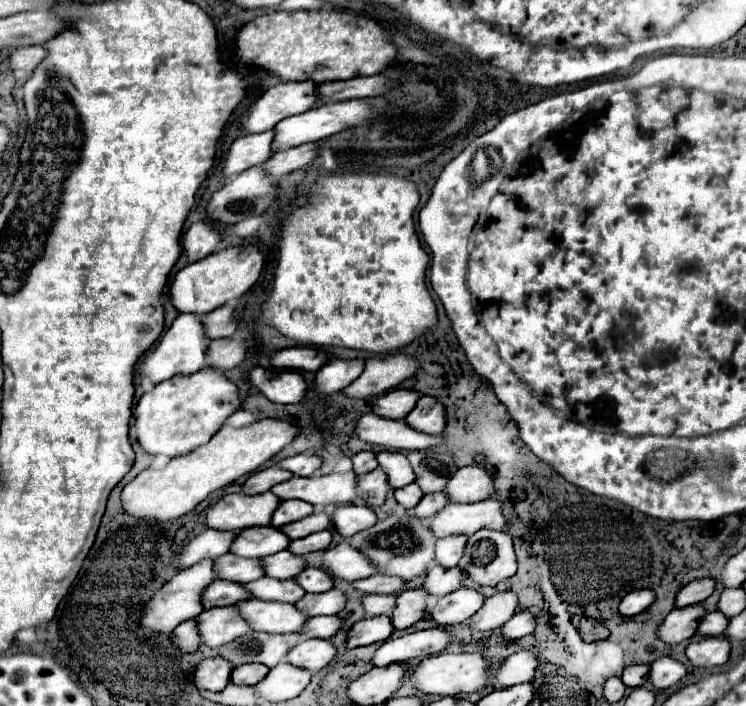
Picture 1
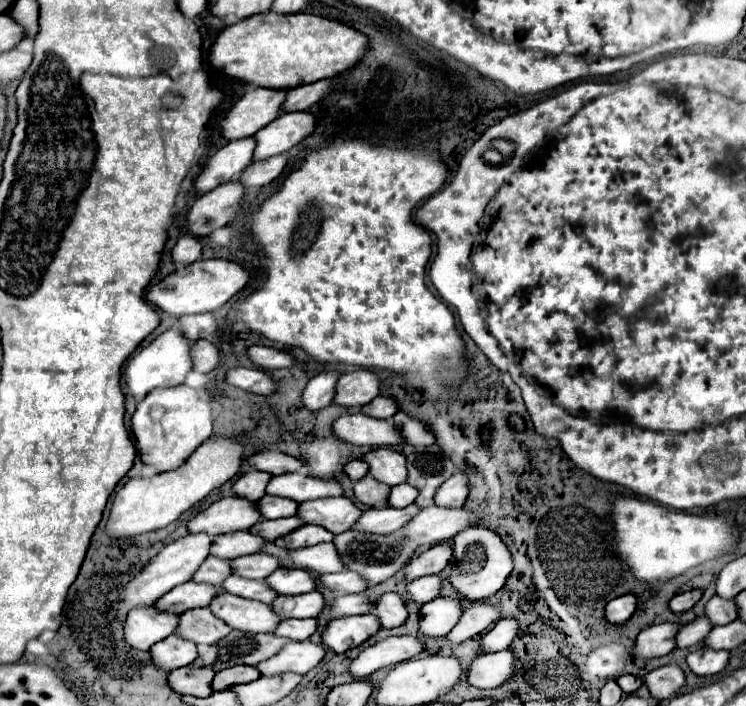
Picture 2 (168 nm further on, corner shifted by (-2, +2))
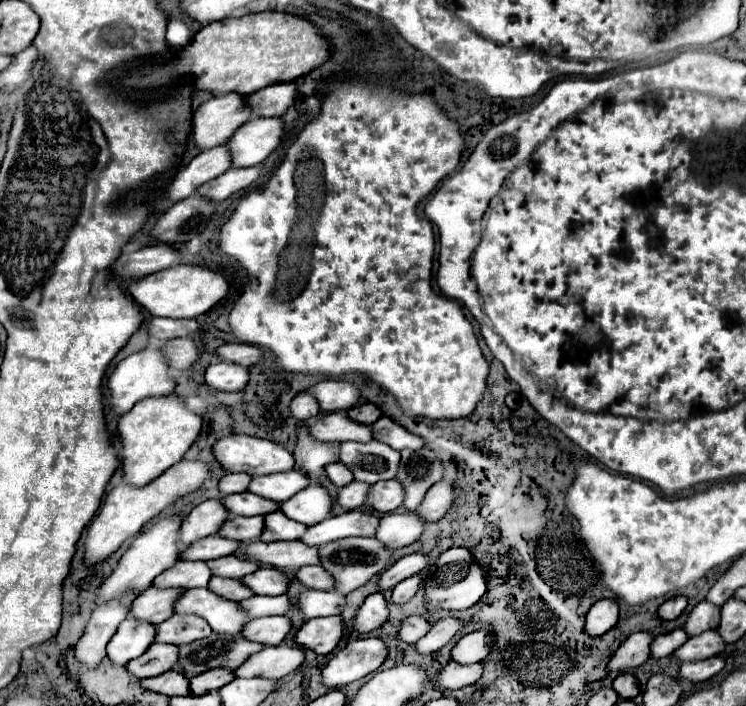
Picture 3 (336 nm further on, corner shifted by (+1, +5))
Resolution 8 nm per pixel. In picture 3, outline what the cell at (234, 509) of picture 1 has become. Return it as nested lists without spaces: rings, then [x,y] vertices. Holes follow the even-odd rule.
[[[209,499],[197,505],[181,525],[181,543],[191,545],[197,539],[209,537],[217,533],[217,529],[227,521],[231,515],[225,511],[219,499]]]

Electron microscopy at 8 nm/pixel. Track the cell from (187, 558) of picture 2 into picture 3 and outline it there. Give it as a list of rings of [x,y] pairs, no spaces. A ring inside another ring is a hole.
[[[129,593],[129,597],[117,597],[117,601],[109,601],[91,613],[83,637],[73,647],[75,659],[79,663],[93,669],[103,661],[105,645],[117,631],[119,623],[129,615],[129,605],[135,597],[135,593]]]

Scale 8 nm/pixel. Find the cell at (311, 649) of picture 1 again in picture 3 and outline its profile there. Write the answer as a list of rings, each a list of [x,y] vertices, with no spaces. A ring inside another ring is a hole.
[[[277,645],[263,647],[261,651],[247,657],[245,665],[235,669],[235,677],[265,677],[265,679],[281,679],[295,671],[303,663],[305,655],[301,647],[293,645]]]

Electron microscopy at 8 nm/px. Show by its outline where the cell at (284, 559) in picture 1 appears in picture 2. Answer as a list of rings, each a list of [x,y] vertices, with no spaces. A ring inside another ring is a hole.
[[[256,552],[250,556],[240,556],[232,560],[234,574],[244,578],[268,578],[274,570],[280,568],[280,560],[266,552]]]

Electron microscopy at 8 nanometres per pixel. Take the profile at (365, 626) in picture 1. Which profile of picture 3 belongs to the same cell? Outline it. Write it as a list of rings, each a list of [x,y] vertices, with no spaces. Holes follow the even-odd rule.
[[[319,617],[309,619],[295,633],[295,643],[303,649],[311,649],[319,655],[331,653],[343,635],[341,617]]]

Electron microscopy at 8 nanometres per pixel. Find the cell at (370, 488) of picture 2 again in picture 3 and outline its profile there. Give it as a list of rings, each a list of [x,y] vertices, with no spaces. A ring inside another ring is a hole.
[[[353,481],[347,487],[341,487],[337,493],[337,505],[343,511],[355,511],[363,507],[365,501],[365,493],[369,491],[369,485],[361,485],[361,481]]]

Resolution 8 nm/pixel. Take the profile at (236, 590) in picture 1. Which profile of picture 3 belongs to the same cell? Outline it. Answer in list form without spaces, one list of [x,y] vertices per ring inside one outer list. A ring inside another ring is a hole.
[[[149,587],[131,603],[131,615],[137,621],[147,621],[159,625],[173,615],[173,601],[181,595],[183,589],[157,589]]]

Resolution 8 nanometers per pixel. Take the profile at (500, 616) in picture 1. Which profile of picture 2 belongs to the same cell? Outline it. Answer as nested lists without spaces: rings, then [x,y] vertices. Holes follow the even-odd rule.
[[[470,602],[466,604],[460,622],[452,628],[448,634],[448,640],[452,642],[464,642],[476,634],[482,634],[490,624],[494,624],[500,618],[500,608],[486,602]]]

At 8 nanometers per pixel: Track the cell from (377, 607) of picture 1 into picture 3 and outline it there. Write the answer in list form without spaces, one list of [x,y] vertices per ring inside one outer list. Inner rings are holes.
[[[303,589],[297,595],[297,605],[303,615],[303,619],[313,617],[327,617],[327,615],[339,615],[345,605],[345,597],[331,591],[315,591],[315,589]]]

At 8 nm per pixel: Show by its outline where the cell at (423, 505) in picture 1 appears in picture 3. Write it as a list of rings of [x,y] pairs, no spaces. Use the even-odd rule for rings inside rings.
[[[365,509],[349,511],[337,517],[327,517],[321,523],[307,527],[307,531],[299,537],[299,541],[311,547],[321,547],[345,537],[373,537],[377,521],[379,517]]]

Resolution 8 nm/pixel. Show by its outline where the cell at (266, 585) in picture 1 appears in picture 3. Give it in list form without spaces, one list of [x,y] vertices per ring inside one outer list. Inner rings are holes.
[[[211,577],[207,589],[213,591],[215,595],[223,597],[223,599],[229,599],[229,601],[241,601],[241,599],[245,599],[245,597],[251,597],[249,589],[245,589],[245,585],[241,585],[239,579]]]

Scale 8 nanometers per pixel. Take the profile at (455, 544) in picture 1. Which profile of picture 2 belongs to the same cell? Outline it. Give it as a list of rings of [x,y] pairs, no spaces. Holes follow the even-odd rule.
[[[440,542],[440,544],[432,546],[424,554],[420,554],[418,558],[408,562],[408,566],[406,566],[406,580],[410,582],[410,580],[420,578],[424,574],[438,574],[438,572],[442,572],[450,564],[452,554],[454,554],[452,542]]]

